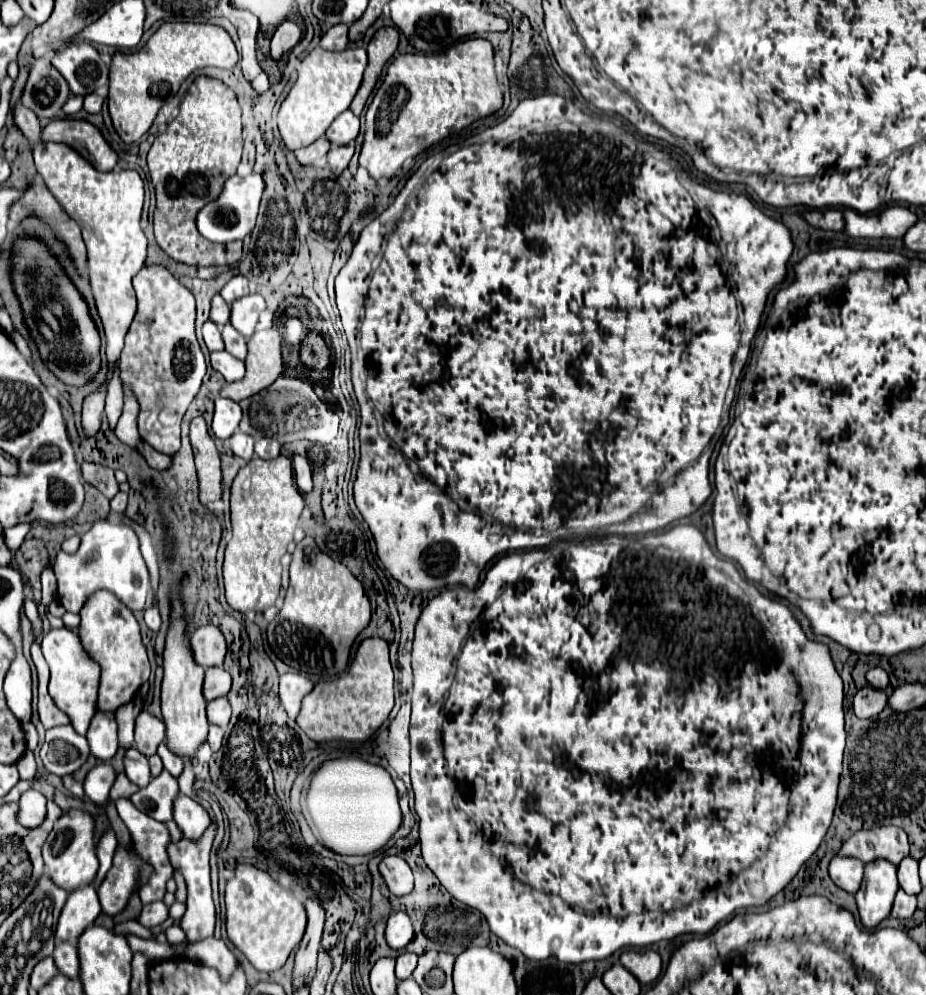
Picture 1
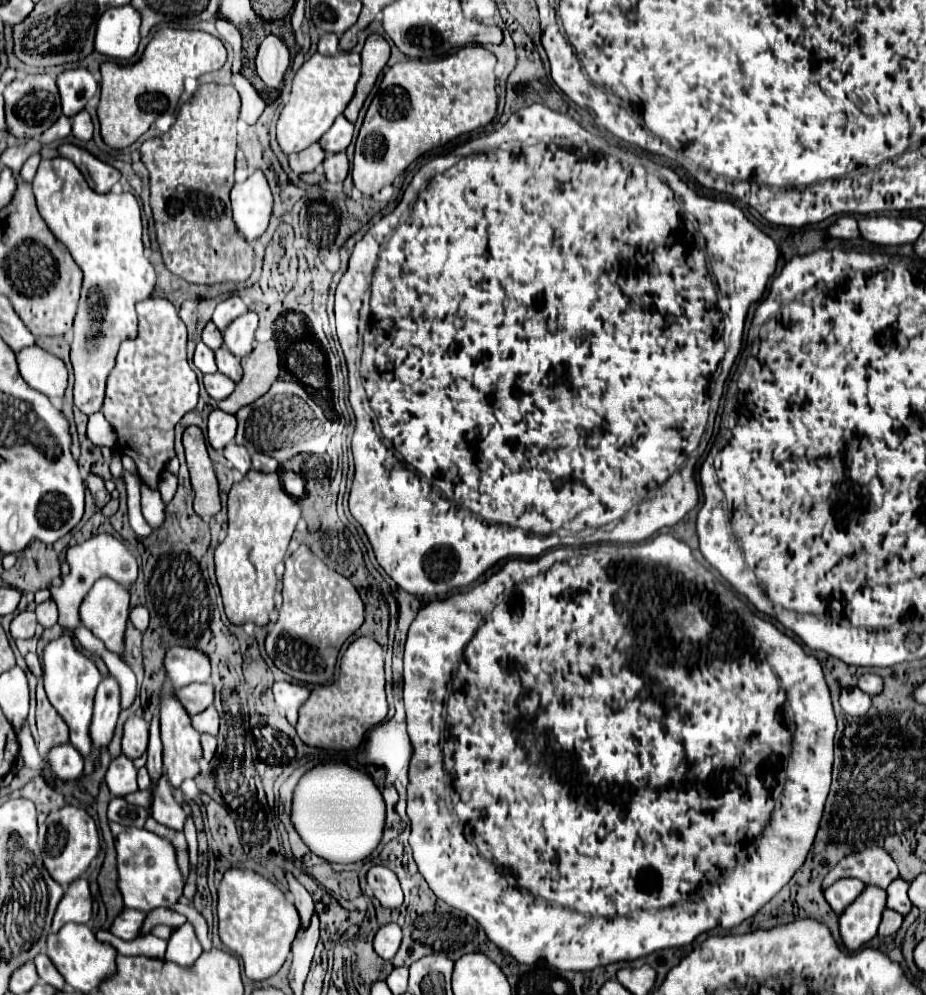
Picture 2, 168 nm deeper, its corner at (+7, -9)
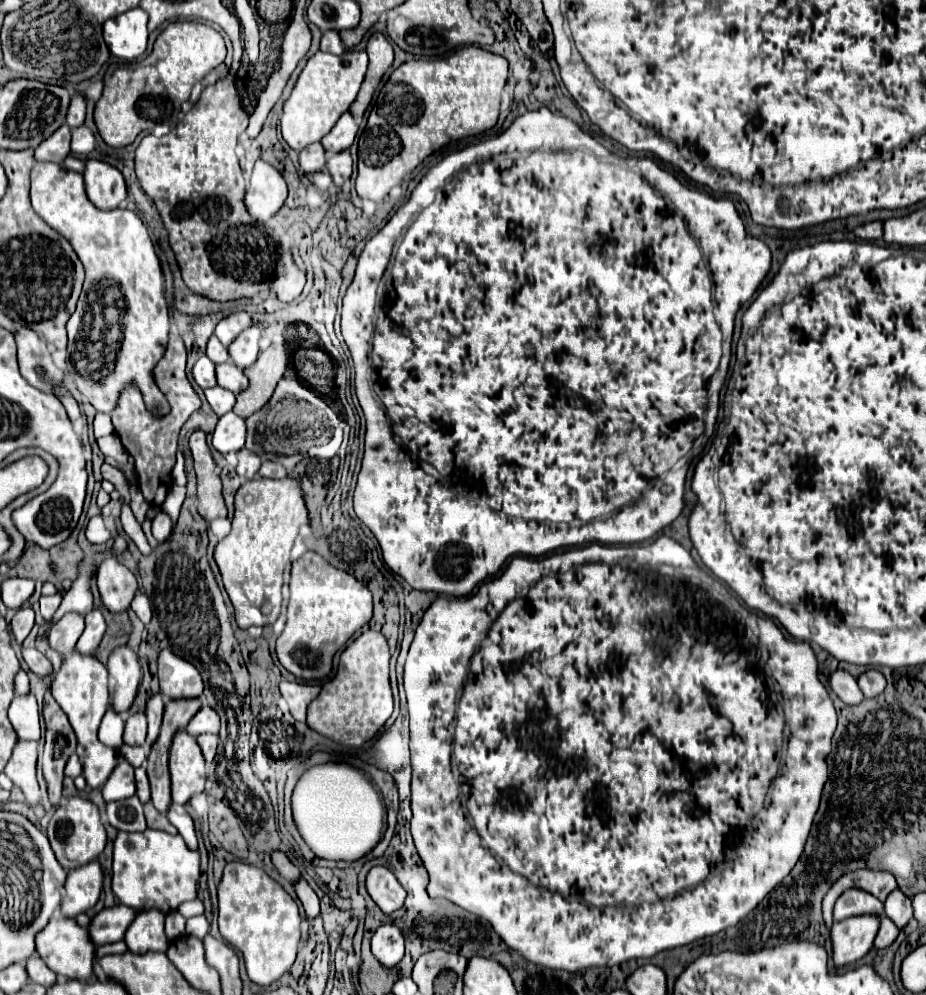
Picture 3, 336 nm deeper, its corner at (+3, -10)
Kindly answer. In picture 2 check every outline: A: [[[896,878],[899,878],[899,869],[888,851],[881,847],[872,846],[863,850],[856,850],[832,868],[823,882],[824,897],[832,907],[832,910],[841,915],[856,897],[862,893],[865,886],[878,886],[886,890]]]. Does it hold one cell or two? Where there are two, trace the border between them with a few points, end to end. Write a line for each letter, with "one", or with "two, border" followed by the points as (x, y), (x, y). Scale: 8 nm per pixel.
A: two, border (865, 885), (858, 878), (845, 877), (838, 878), (824, 890)

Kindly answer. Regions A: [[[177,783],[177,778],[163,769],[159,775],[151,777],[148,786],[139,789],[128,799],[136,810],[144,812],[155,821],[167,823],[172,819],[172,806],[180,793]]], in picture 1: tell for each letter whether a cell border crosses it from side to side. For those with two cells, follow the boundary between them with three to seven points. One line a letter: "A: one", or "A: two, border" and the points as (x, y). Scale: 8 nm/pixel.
A: one

